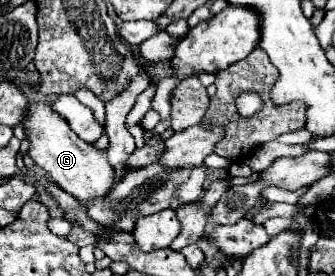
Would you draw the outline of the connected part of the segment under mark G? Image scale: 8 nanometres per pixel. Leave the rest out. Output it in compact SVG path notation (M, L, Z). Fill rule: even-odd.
M30 105L24 127L30 139L28 155L32 157L32 161L40 165L52 177L54 183L58 183L66 193L74 195L80 203L104 199L120 181L116 179L108 159L94 145L80 141L80 137L74 135L74 131L64 123L64 119L60 119L60 115L52 111L50 105Z

